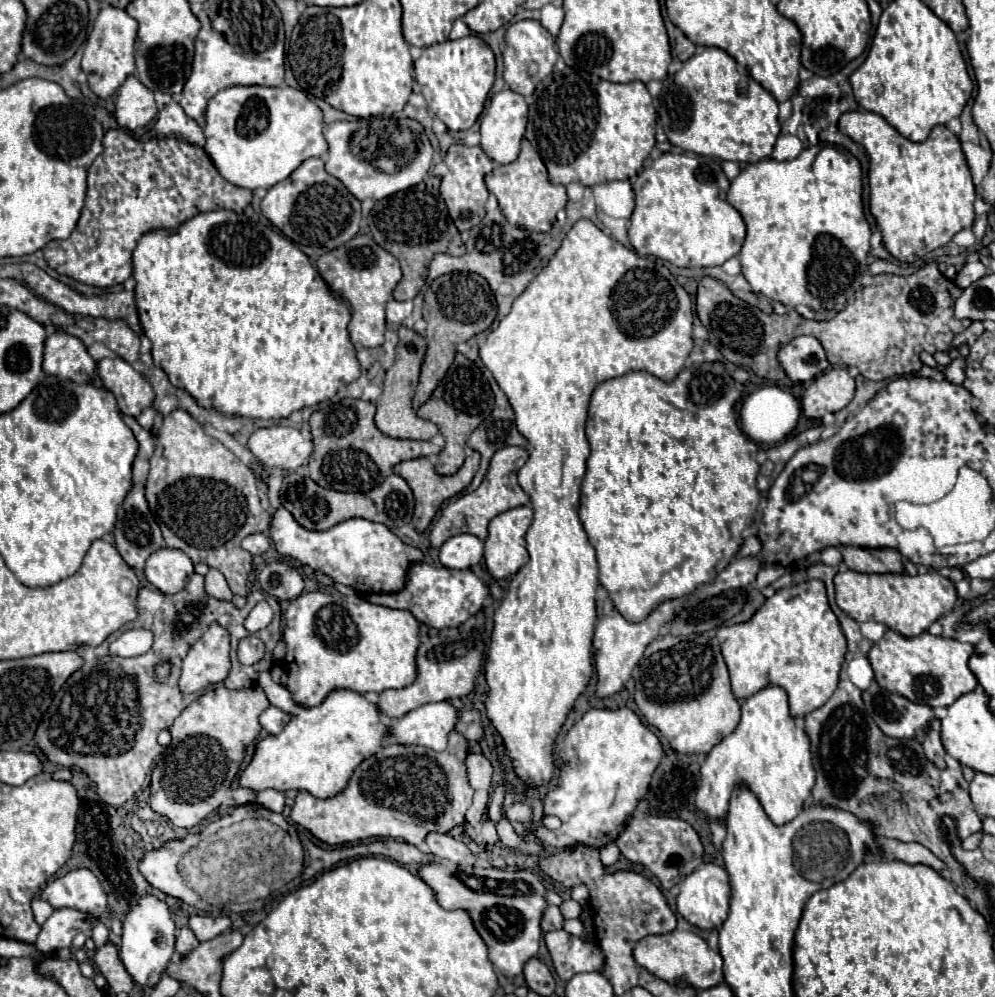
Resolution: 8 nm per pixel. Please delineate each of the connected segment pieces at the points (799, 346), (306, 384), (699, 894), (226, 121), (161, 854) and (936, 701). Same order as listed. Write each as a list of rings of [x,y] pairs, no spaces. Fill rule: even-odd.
[[[811,335],[795,337],[783,345],[779,349],[779,363],[793,383],[811,381],[829,367],[821,343]]]
[[[211,211],[211,213],[199,213],[187,219],[175,231],[159,229],[159,231],[145,233],[133,251],[133,277],[137,281],[135,303],[137,303],[139,323],[143,327],[143,333],[153,345],[151,355],[153,355],[155,365],[159,365],[167,373],[171,385],[185,389],[191,397],[195,397],[195,401],[201,407],[215,409],[217,413],[227,415],[227,417],[283,419],[283,417],[289,417],[293,411],[315,407],[331,399],[343,385],[361,377],[359,361],[355,357],[355,349],[347,333],[347,325],[351,319],[347,305],[341,299],[335,299],[327,283],[321,279],[317,269],[309,263],[307,255],[298,245],[290,239],[285,239],[279,231],[273,231],[269,225],[253,223],[245,215],[237,215],[233,211]]]
[[[703,863],[693,873],[689,873],[681,881],[681,893],[677,897],[677,913],[687,919],[691,925],[699,929],[717,929],[727,919],[729,911],[729,899],[731,899],[731,887],[729,887],[729,875],[723,867],[715,863]]]
[[[289,85],[227,87],[209,101],[205,119],[205,153],[237,187],[269,189],[287,179],[305,159],[327,153],[321,109],[301,89]]]
[[[197,833],[197,835],[187,835],[183,841],[169,841],[161,849],[153,849],[145,853],[145,859],[141,861],[139,869],[145,875],[145,879],[161,889],[163,893],[177,897],[197,909],[205,909],[207,903],[185,883],[185,879],[177,873],[177,865],[189,849],[197,847],[207,833]]]
[[[887,631],[869,651],[869,661],[875,671],[877,683],[891,693],[899,693],[915,703],[929,707],[949,707],[957,697],[977,687],[977,679],[969,669],[969,657],[973,653],[971,643],[959,643],[957,639],[935,637],[921,633],[917,637],[903,637],[895,631]]]

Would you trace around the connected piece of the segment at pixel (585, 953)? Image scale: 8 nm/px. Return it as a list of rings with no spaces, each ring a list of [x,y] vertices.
[[[563,929],[545,933],[545,943],[553,959],[553,967],[563,981],[569,981],[577,973],[603,971],[603,951],[589,941],[573,937]]]

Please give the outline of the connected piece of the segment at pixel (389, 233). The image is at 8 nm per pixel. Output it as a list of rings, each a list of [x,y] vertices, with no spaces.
[[[427,177],[415,187],[409,187],[405,191],[399,191],[397,195],[377,201],[373,211],[369,213],[369,229],[373,239],[381,247],[385,247],[385,251],[395,255],[401,263],[403,279],[393,291],[395,301],[409,301],[421,291],[427,281],[427,267],[435,253],[465,253],[465,245],[459,237],[459,231],[449,219],[445,201],[439,195],[439,181],[439,177]]]

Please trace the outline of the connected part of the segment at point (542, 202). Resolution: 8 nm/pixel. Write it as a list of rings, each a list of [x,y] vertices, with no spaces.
[[[523,139],[521,141],[521,153],[519,157],[509,165],[497,165],[487,177],[485,177],[489,193],[493,193],[499,201],[499,207],[507,221],[515,227],[527,229],[527,231],[549,231],[555,215],[559,209],[567,205],[567,193],[563,185],[549,183],[547,169],[535,151],[535,147]]]

